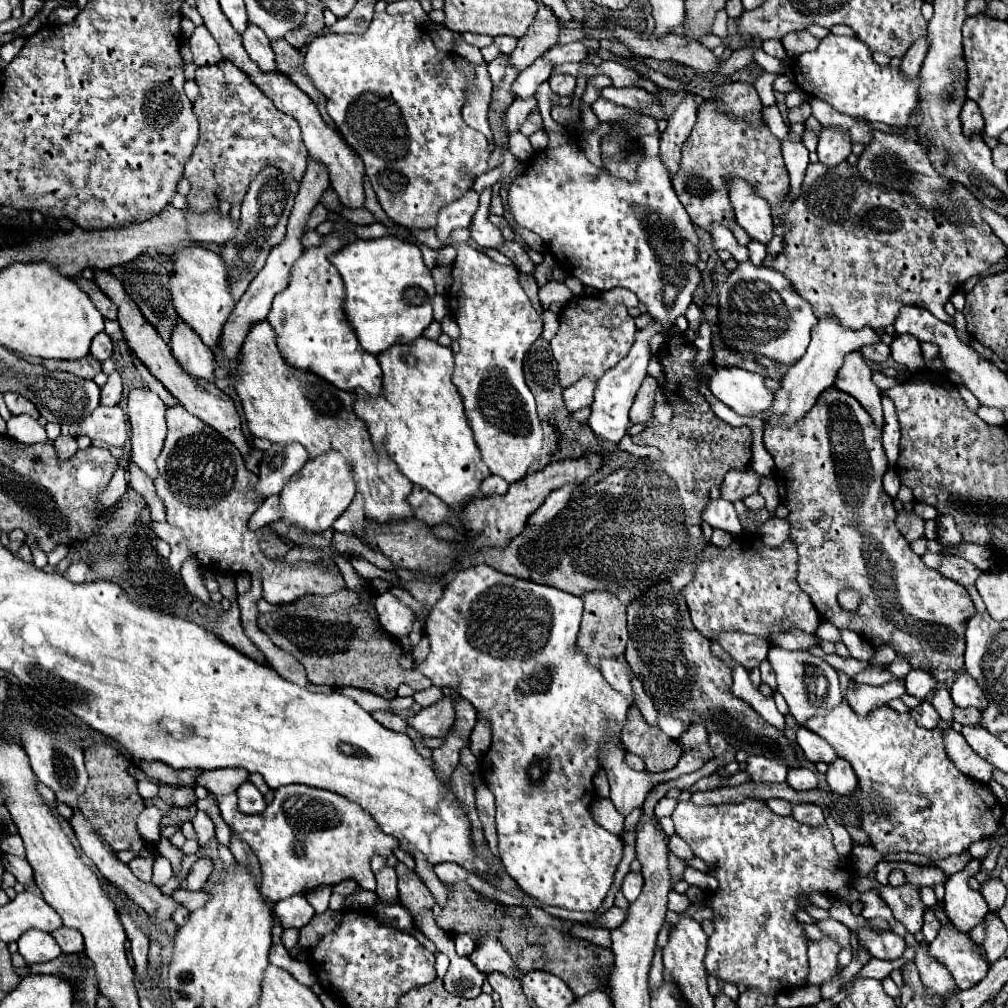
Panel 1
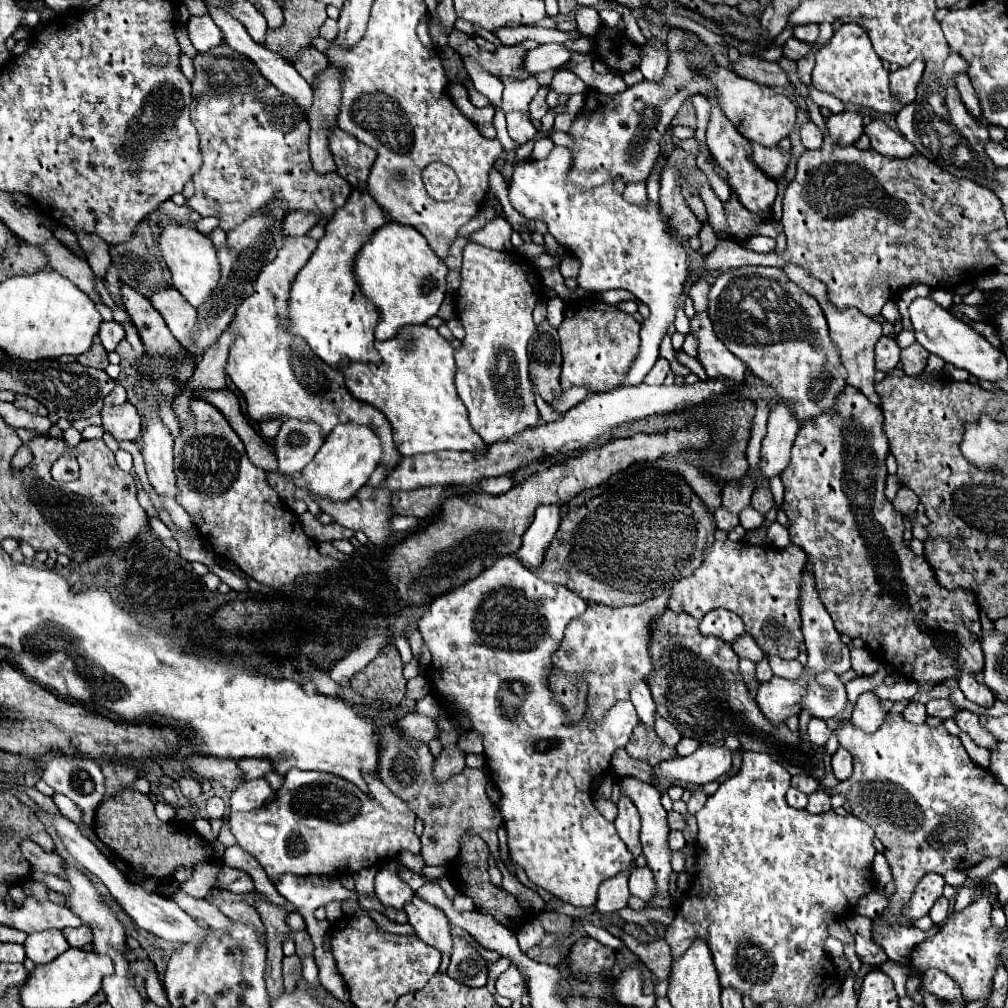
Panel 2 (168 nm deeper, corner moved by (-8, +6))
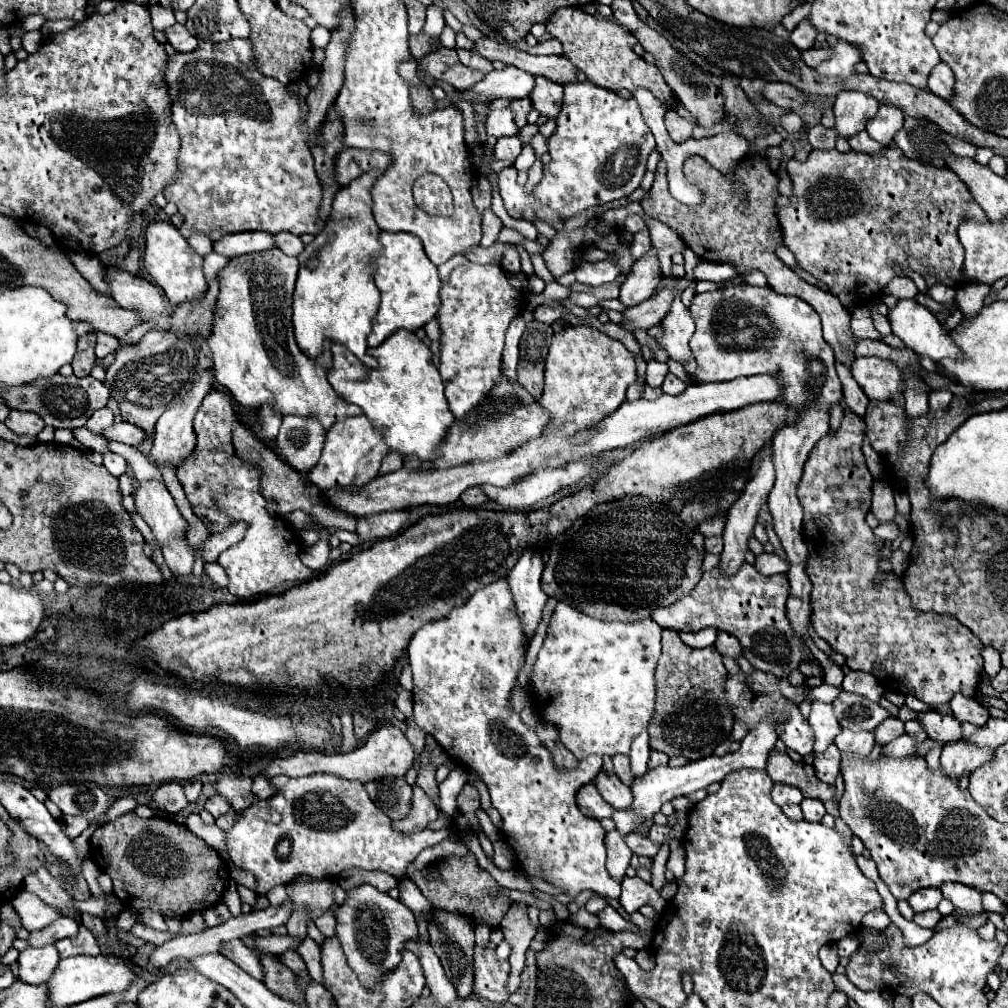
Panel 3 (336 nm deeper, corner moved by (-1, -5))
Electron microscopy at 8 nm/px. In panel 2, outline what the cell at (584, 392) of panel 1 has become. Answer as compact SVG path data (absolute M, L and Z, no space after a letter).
M569 388L569 390L561 392L561 396L559 396L553 404L549 404L549 406L551 406L555 412L567 412L567 410L573 408L575 404L579 404L587 394L589 394L589 392L587 392L585 388Z

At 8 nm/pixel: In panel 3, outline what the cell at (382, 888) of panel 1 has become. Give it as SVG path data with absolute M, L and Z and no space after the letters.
M360 885L348 891L346 903L340 907L336 917L336 935L342 943L350 967L362 979L366 989L374 989L380 975L392 971L400 963L400 951L406 939L416 935L416 919L412 911L402 903L392 899L388 893L378 891L372 885Z

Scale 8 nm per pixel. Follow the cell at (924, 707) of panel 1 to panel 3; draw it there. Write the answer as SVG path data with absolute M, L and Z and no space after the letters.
M896 717L886 719L886 723L880 723L880 725L874 729L874 737L876 737L876 741L882 743L882 745L890 743L892 739L896 739L896 737L900 737L900 735L904 735L904 733L906 733L904 723L902 723L900 719L896 719Z

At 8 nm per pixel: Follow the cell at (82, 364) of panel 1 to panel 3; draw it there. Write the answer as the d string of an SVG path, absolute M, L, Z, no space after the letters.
M94 333L82 335L82 337L78 339L78 351L76 351L76 357L74 357L74 361L72 361L74 375L78 375L78 377L90 375L90 371L92 371L92 367L94 367L94 363L96 363L94 345L96 345L96 335L94 335Z

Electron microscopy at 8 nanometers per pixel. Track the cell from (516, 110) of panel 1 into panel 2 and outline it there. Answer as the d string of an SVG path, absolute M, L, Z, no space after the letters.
M519 112L507 114L507 130L509 130L509 136L515 142L521 142L521 144L525 144L527 140L533 140L535 134L537 134L531 120L525 114L519 114Z

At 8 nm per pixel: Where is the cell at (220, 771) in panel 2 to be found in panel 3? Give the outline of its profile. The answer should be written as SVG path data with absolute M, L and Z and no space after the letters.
M224 775L220 779L216 779L214 783L218 795L226 797L228 803L232 805L232 809L236 811L244 811L254 803L254 795L250 791L252 787L252 779L244 777L244 775Z

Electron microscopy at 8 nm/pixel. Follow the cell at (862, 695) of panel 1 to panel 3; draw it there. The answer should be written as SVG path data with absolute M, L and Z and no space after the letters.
M842 729L842 733L834 739L834 743L840 751L854 751L854 753L870 755L870 751L874 747L874 735L870 731Z

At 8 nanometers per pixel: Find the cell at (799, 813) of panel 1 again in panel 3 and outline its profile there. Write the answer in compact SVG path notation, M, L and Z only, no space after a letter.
M804 799L800 803L800 807L802 807L802 813L804 813L806 821L822 821L822 817L826 815L824 803L820 799Z

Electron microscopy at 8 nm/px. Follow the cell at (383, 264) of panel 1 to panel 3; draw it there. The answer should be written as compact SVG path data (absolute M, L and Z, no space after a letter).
M382 231L378 235L378 241L382 243L382 251L376 259L374 283L380 289L380 307L372 323L372 333L368 337L370 347L378 347L398 329L418 331L420 327L424 327L440 309L440 289L442 289L438 269L426 257L418 237L410 233Z

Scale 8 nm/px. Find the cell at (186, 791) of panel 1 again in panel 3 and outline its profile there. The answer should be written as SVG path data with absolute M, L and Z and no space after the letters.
M174 781L172 783L162 783L156 789L152 799L156 801L158 807L166 809L170 815L174 815L174 813L178 813L178 811L182 811L184 807L190 805L190 801L184 795L184 787L180 783L174 783Z

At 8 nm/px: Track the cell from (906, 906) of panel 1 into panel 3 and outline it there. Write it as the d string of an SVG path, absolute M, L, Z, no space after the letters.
M930 887L930 889L922 889L922 891L916 891L914 895L910 895L908 903L914 909L914 913L922 913L928 909L936 909L940 899L942 899L942 891L938 887Z

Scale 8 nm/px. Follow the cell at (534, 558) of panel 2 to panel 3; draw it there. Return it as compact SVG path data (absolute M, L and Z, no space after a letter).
M526 549L514 569L508 573L508 583L514 593L518 617L526 633L532 637L540 619L542 609L548 601L546 593L540 589L540 575L544 569L542 551L540 549Z

